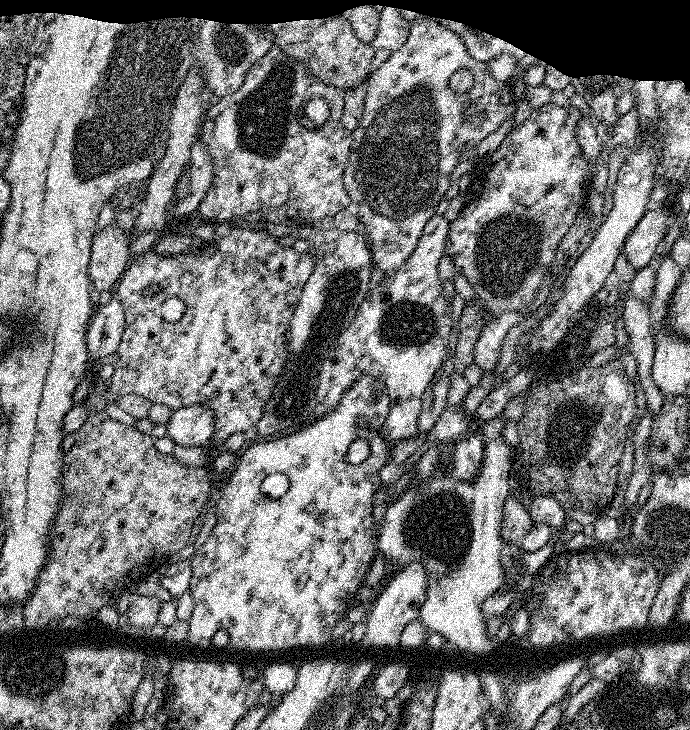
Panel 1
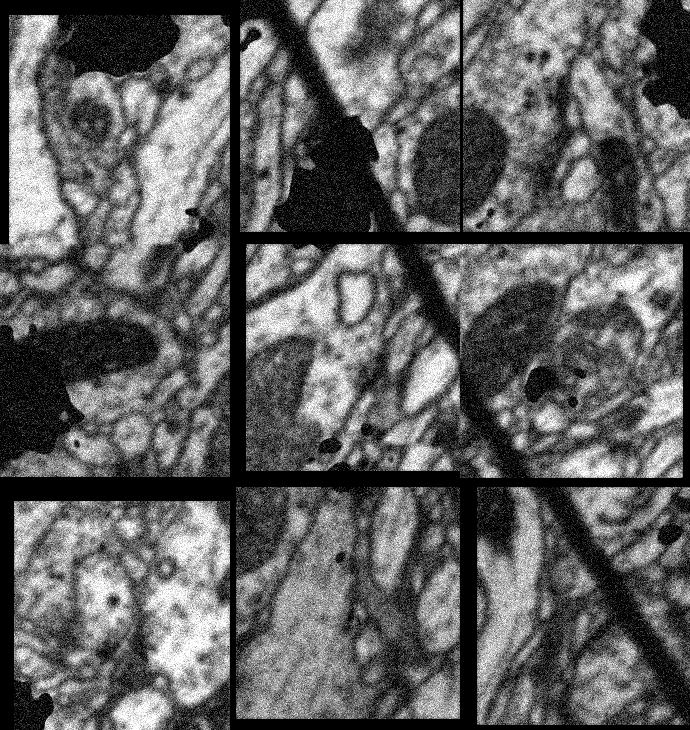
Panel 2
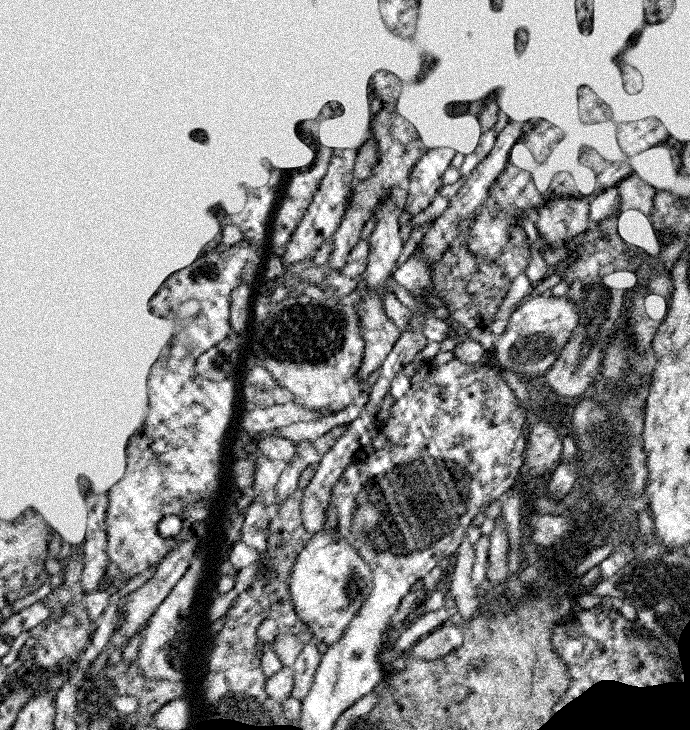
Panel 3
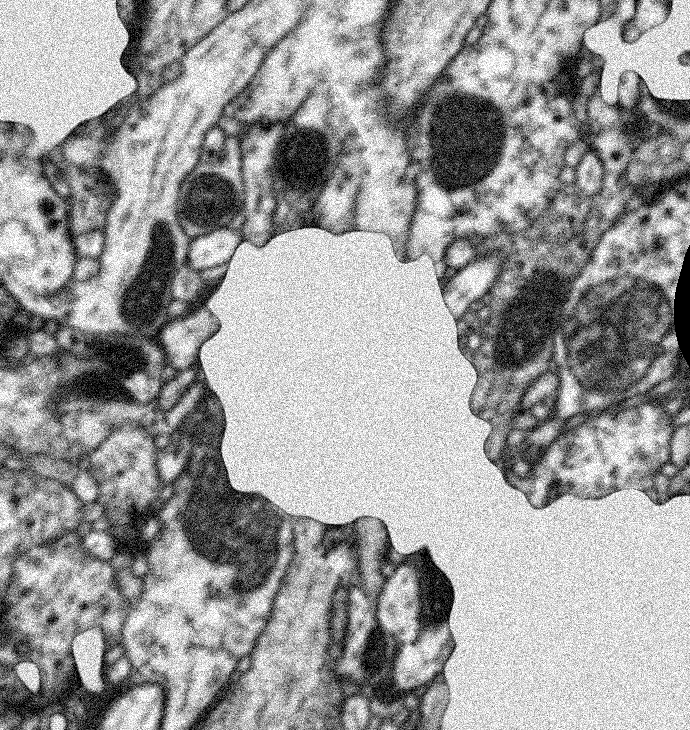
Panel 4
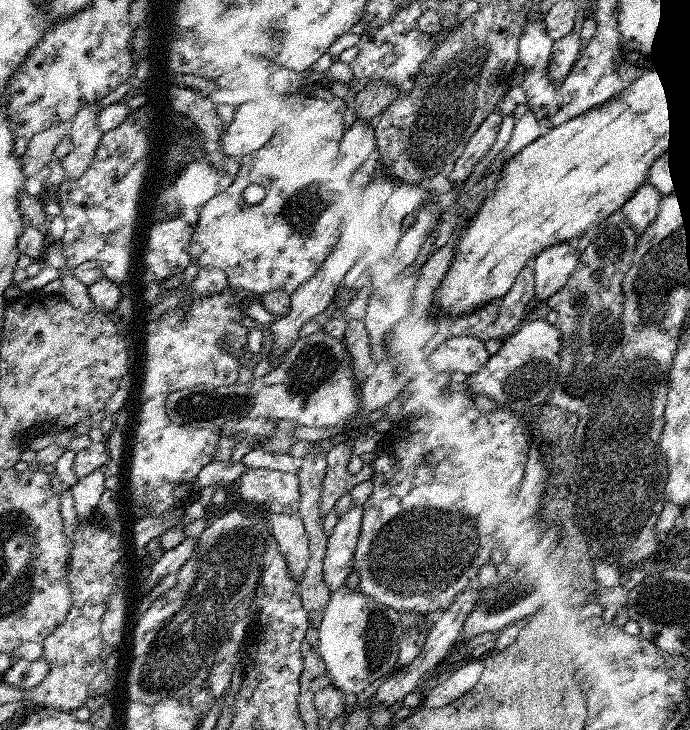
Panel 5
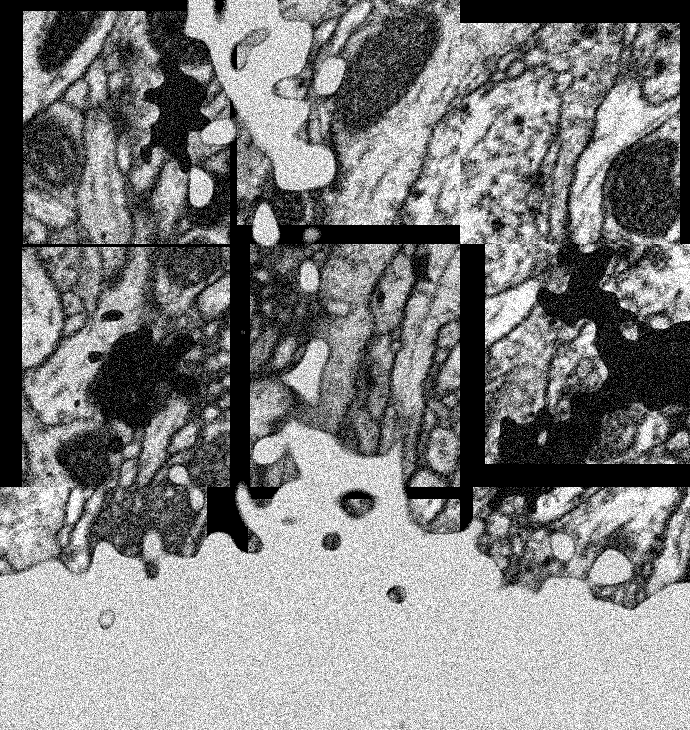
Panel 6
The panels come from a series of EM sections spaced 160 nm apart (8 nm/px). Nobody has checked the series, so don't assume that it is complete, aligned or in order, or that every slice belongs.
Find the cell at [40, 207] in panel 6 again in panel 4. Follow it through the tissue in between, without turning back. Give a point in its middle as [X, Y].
[159, 144]

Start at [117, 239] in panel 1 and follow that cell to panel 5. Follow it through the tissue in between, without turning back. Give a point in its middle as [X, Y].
[40, 150]

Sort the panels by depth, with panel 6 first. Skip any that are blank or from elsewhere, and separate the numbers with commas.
6, 4, 2, 1, 3, 5

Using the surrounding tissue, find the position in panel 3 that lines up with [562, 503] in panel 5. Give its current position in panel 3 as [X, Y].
[553, 481]

